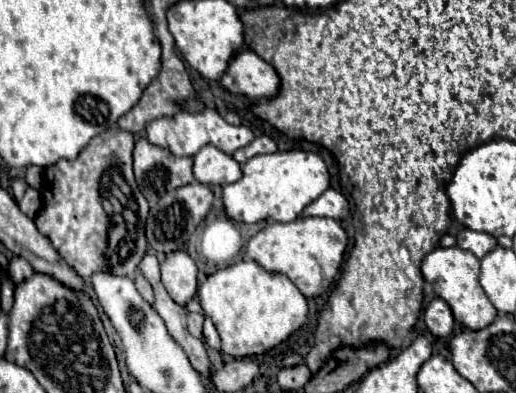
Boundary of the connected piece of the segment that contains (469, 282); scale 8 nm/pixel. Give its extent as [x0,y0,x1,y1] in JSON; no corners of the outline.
[421,246,497,330]

